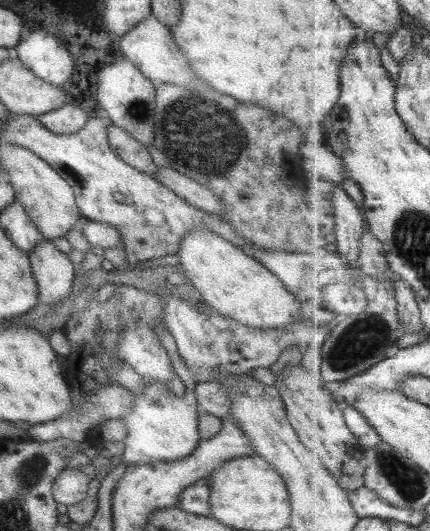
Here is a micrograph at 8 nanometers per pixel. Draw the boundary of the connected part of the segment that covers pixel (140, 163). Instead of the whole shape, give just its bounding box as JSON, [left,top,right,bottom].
[107,123,157,175]

